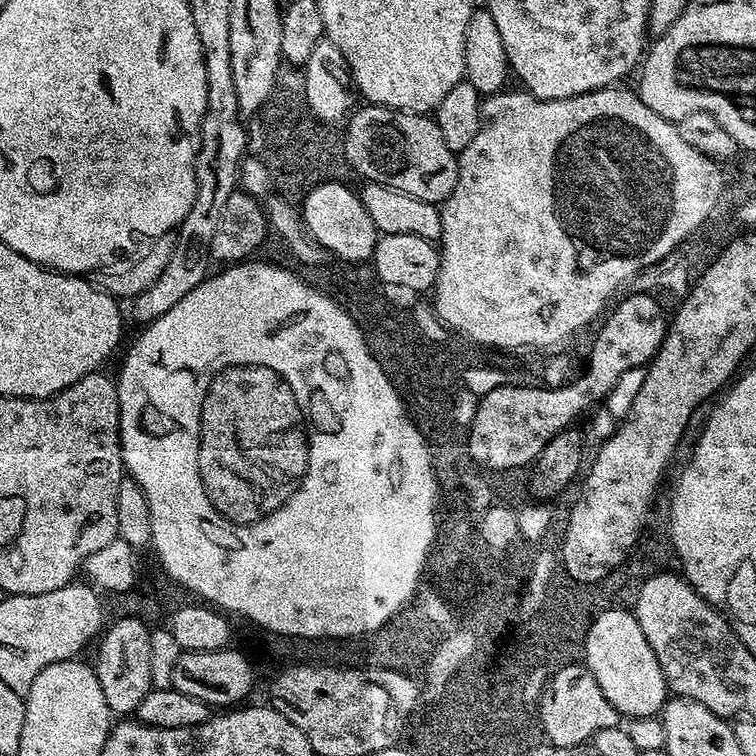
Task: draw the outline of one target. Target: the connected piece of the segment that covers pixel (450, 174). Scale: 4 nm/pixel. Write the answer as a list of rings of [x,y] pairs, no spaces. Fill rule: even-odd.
[[[365,103],[363,107],[357,107],[347,117],[348,129],[342,132],[351,171],[365,176],[365,181],[402,190],[422,198],[422,202],[443,205],[443,200],[452,196],[461,165],[453,149],[445,144],[435,119],[418,112],[393,111],[380,104]],[[408,152],[416,160],[404,160]]]

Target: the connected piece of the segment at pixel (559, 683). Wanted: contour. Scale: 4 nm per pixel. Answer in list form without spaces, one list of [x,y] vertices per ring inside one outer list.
[[[581,665],[577,669],[569,669],[560,673],[560,676],[553,681],[552,688],[549,689],[548,696],[544,699],[544,720],[543,735],[550,738],[555,747],[578,747],[587,745],[592,736],[598,734],[598,730],[617,727],[622,717],[614,710],[614,706],[610,706],[610,702],[606,702],[606,694],[602,694],[602,686],[598,686],[598,678],[594,678],[594,674],[586,671]]]

